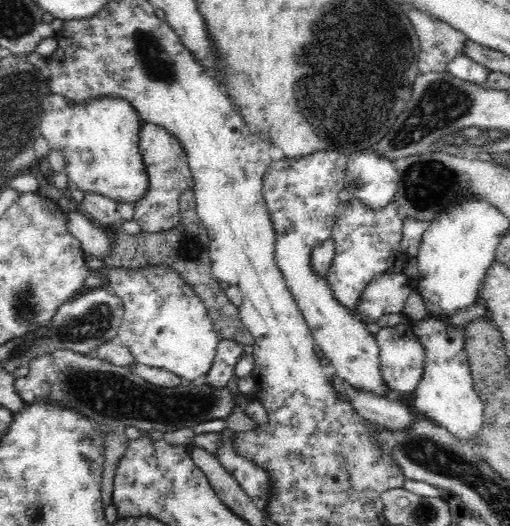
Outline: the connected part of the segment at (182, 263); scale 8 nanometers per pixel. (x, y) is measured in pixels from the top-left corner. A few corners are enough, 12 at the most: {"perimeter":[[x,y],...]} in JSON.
{"perimeter":[[194,195],[181,220],[156,233],[113,236],[109,269],[173,269],[199,295],[214,330],[254,338],[212,273]]}

